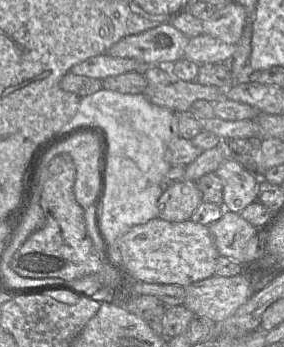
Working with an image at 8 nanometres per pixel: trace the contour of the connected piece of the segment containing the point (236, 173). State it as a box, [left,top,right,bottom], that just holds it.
[215,159,260,213]

